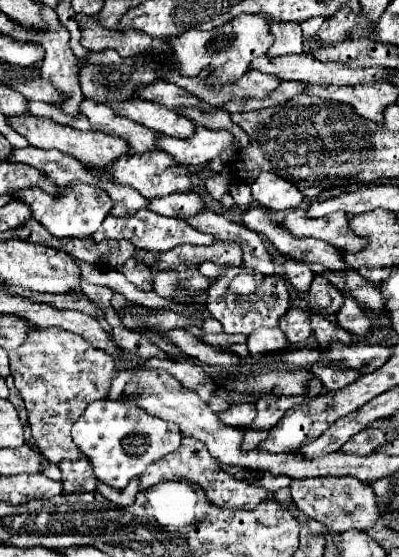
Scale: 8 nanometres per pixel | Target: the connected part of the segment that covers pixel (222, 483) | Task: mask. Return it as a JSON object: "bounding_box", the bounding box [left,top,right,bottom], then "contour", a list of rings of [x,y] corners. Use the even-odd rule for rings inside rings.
{"bounding_box":[141,439,265,507],"contour":[[[181,439],[181,445],[177,451],[173,451],[169,457],[159,459],[159,463],[153,463],[153,467],[149,467],[141,477],[141,489],[147,489],[159,481],[171,481],[171,479],[183,479],[189,483],[197,483],[205,489],[207,499],[211,499],[211,503],[219,505],[219,507],[255,507],[255,503],[259,503],[259,499],[265,499],[265,489],[263,487],[255,487],[249,485],[247,481],[237,481],[233,479],[229,473],[225,473],[219,465],[217,459],[211,457],[211,453],[207,451],[207,447],[195,439]]]}

